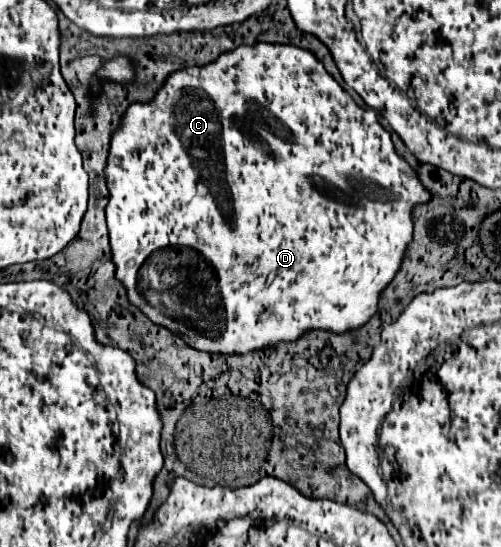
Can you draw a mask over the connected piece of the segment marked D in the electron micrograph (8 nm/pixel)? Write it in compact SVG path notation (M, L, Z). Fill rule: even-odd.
M263 42L225 52L217 58L217 62L207 66L183 68L167 78L165 86L157 92L151 104L131 104L121 120L119 130L111 138L111 152L105 174L109 188L107 226L113 262L117 266L117 278L127 288L129 302L137 306L151 322L169 328L171 332L179 334L191 348L203 352L245 354L257 348L275 346L281 340L295 342L313 328L325 328L339 334L363 326L377 312L379 292L393 280L403 262L403 254L407 244L411 242L413 232L411 208L431 198L429 190L423 188L419 178L415 176L415 170L395 154L391 136L377 122L377 114L373 110L359 108L311 52L289 44ZM187 88L199 88L199 92L207 92L207 96L215 100L215 108L219 108L219 128L223 128L223 180L219 180L219 184L217 180L215 184L207 184L207 180L199 176L199 168L195 168L195 164L187 160L187 152L183 152L183 144L179 144L179 136L175 136L175 120L171 120L171 108L175 108L175 100L179 100L179 96L183 96ZM141 296L147 300L147 304L141 304Z

